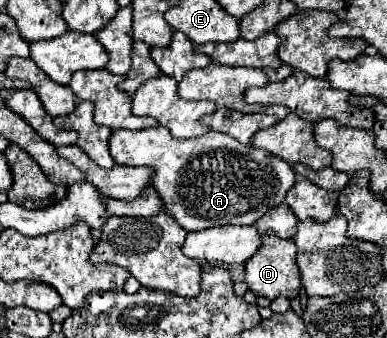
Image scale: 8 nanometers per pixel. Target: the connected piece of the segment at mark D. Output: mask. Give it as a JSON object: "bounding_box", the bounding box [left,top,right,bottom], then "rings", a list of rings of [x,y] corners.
{"bounding_box":[245,234,301,300],"rings":[[[263,234],[263,242],[257,250],[257,254],[253,258],[249,258],[245,262],[245,282],[249,286],[251,292],[255,292],[257,296],[275,300],[277,296],[285,296],[289,300],[299,296],[301,290],[301,278],[299,278],[299,270],[295,266],[295,242],[293,240],[283,240],[277,234]]]}

